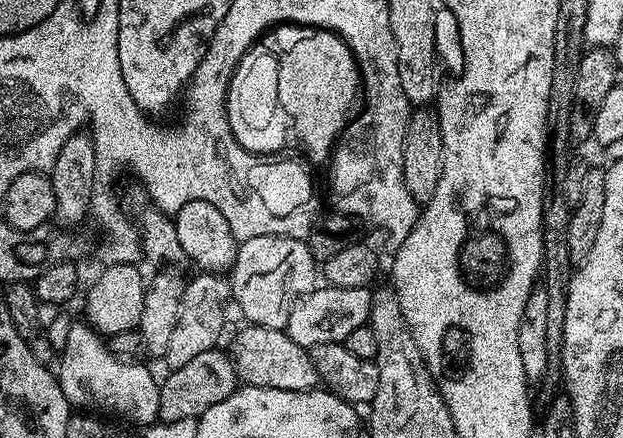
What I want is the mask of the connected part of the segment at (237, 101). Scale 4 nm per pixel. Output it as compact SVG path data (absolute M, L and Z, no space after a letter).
M259 40L240 59L230 80L226 96L226 124L244 148L254 155L275 155L280 147L286 148L292 131L296 131L296 117L288 109L278 109L276 97L276 63L268 53L268 47Z

